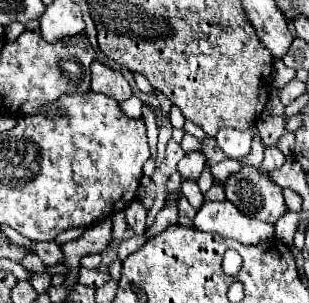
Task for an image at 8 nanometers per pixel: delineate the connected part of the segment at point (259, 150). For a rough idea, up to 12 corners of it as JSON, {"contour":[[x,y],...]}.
{"contour":[[258,129],[254,131],[254,143],[250,155],[240,163],[260,167],[264,159],[264,147],[260,143]]}

